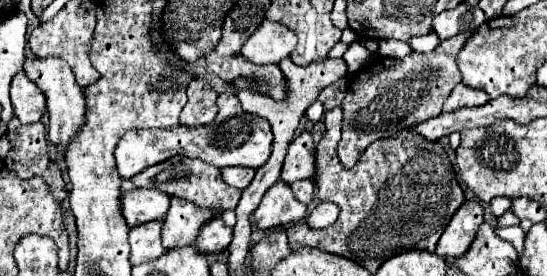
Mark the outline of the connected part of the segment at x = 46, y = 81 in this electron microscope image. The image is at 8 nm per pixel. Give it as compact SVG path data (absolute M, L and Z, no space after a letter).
M26 58L24 62L24 74L36 82L44 94L46 94L46 102L48 102L48 138L50 142L54 142L54 146L58 150L66 150L68 142L74 138L74 134L82 128L84 124L84 94L82 88L76 84L74 74L70 70L70 66L66 62L62 62L62 58Z

